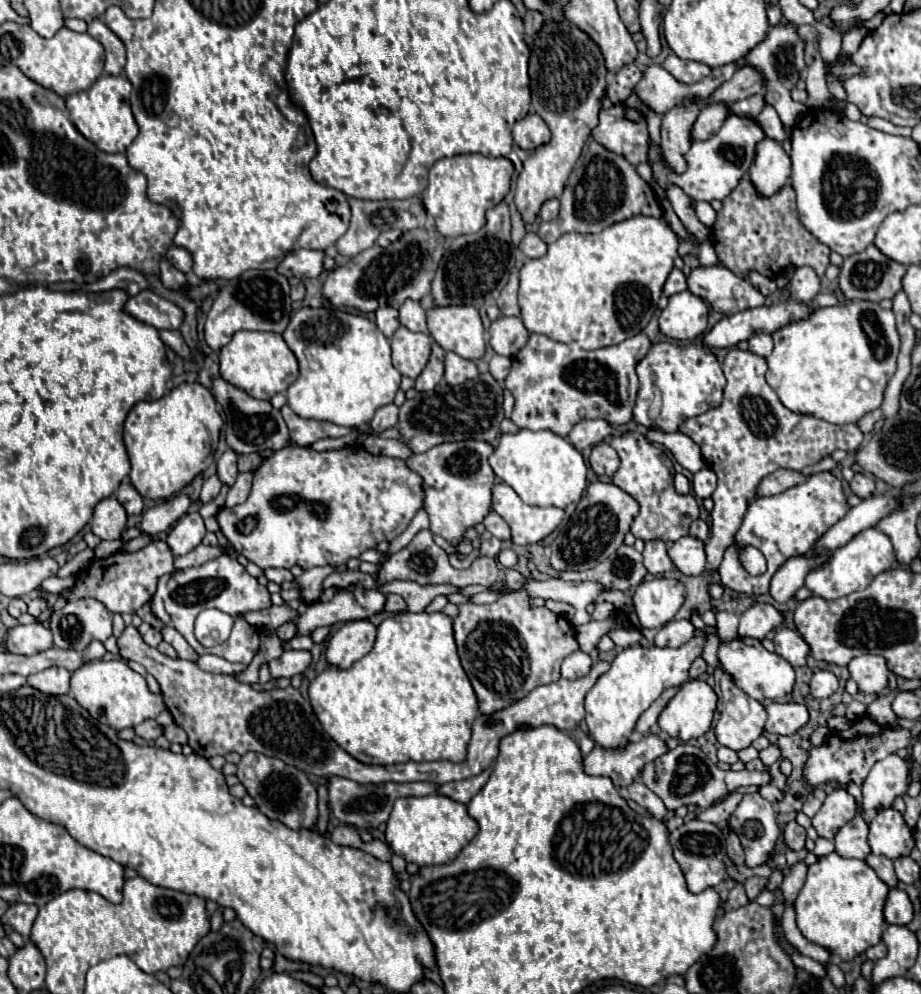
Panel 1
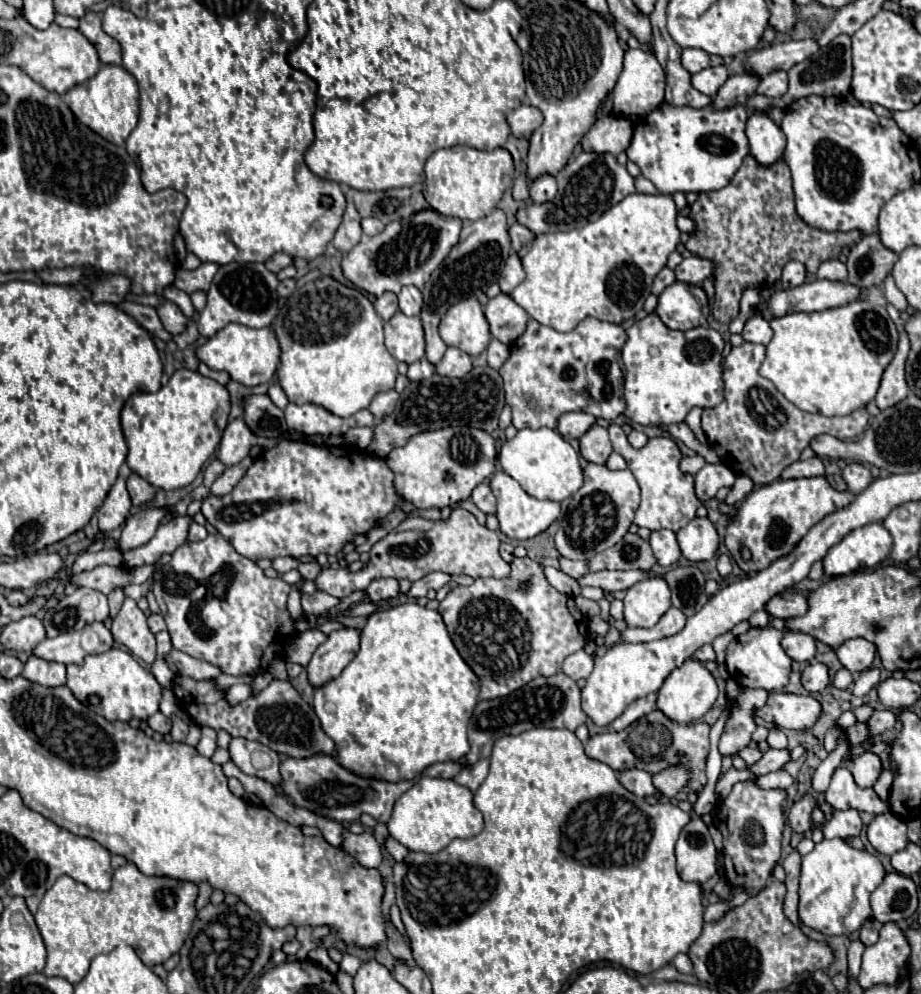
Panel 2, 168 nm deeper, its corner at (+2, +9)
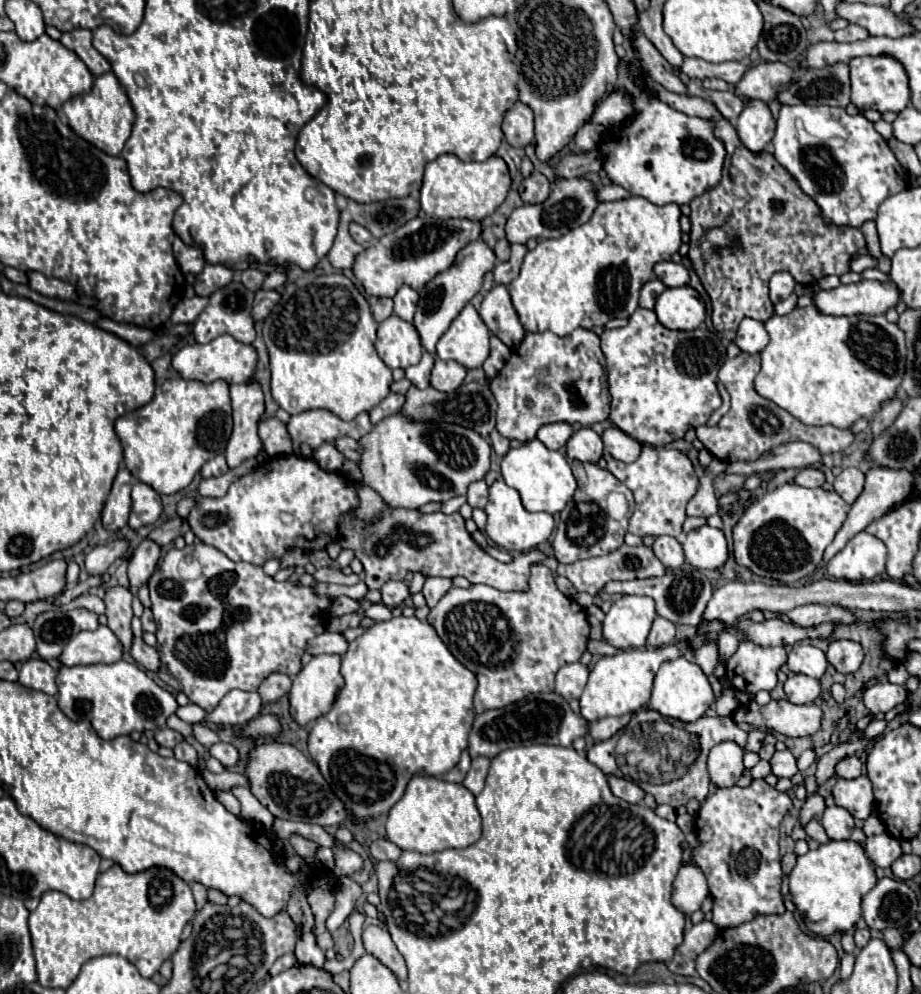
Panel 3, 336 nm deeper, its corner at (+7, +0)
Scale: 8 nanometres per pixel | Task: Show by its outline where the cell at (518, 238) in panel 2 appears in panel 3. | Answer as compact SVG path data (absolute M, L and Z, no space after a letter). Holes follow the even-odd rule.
M506 238L498 240L496 246L494 246L494 254L496 254L498 262L506 262L510 258L510 242Z

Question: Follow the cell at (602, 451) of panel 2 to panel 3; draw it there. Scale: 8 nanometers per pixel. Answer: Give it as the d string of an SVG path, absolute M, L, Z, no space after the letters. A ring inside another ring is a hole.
M580 428L570 436L566 454L572 460L596 464L602 458L602 440L592 428Z

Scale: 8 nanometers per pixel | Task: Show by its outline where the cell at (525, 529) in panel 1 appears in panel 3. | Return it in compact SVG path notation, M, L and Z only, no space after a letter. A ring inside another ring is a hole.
M496 480L490 486L490 502L486 504L486 514L488 514L486 534L494 540L494 544L498 544L500 548L504 548L508 552L526 552L526 550L532 550L538 544L542 544L544 540L548 540L548 536L554 530L554 518L552 518L552 514L548 514L548 512L532 514L532 512L524 510L518 492L514 488L506 486L504 480Z

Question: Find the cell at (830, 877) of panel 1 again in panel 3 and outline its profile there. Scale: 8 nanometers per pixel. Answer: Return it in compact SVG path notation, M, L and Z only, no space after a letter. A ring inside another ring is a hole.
M828 840L816 850L798 856L790 872L792 902L804 916L808 930L816 936L830 936L834 932L848 932L862 916L862 896L876 886L874 866L870 864L864 848L854 840Z

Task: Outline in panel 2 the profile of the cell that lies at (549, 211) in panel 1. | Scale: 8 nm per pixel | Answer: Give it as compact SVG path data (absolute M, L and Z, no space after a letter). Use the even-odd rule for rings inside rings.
M545 175L545 177L539 177L535 179L531 185L529 185L529 193L531 193L531 199L535 203L547 203L555 197L557 193L557 183L555 183L555 177L551 175Z

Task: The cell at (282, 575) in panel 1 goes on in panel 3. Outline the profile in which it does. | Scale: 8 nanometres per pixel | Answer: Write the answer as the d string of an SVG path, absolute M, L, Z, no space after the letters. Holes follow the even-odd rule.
M318 568L316 572L314 572L314 578L318 580L318 582L330 582L330 584L342 584L342 586L352 586L352 584L358 584L360 582L360 578L358 578L358 574L342 574L342 570L338 570L338 568Z

